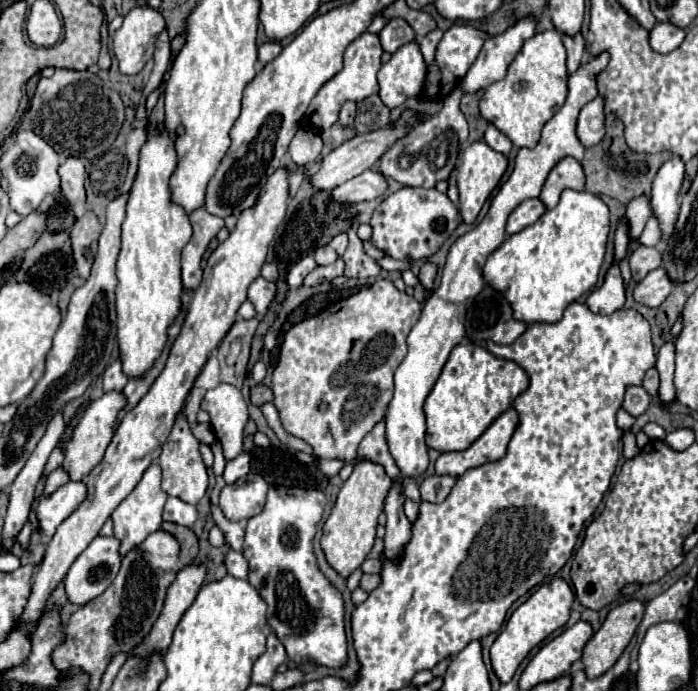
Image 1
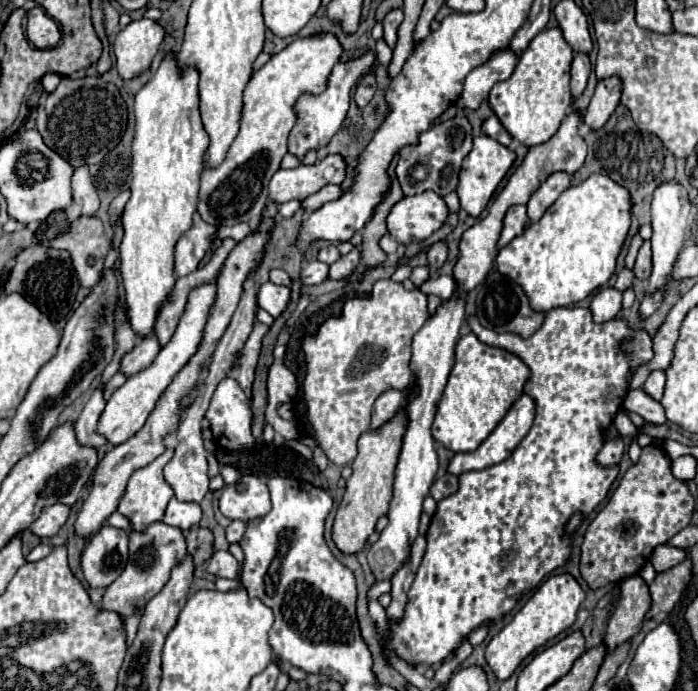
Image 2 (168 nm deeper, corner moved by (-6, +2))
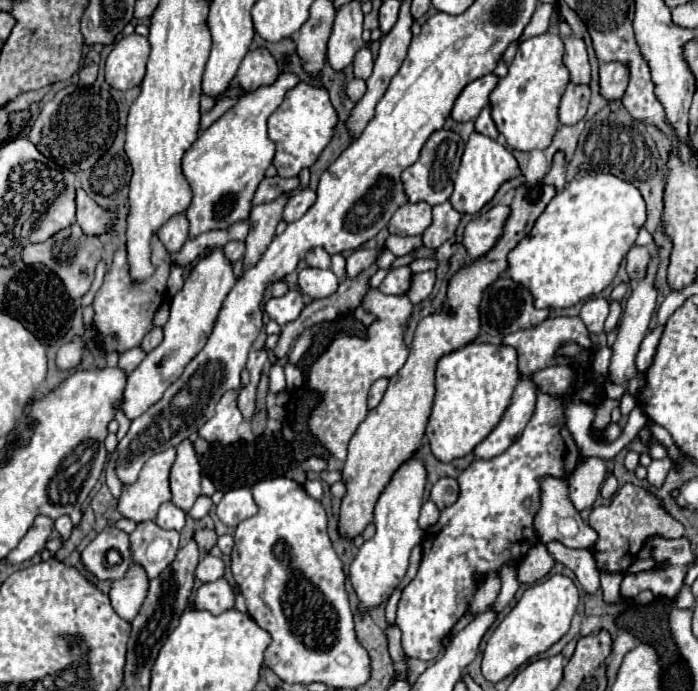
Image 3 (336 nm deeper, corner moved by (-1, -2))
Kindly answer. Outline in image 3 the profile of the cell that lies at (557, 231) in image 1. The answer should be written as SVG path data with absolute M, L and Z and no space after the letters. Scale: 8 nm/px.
M579 171L575 179L559 191L547 209L539 215L531 233L519 241L509 253L509 277L523 287L529 287L537 309L563 309L571 307L591 295L601 293L617 275L619 263L625 253L633 247L639 229L645 223L645 201L641 193L627 181L617 179L609 173L587 173Z

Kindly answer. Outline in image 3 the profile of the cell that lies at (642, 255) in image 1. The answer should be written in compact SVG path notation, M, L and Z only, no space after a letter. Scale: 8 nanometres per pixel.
M631 247L627 253L627 275L631 281L639 281L645 277L645 269L651 261L649 247Z

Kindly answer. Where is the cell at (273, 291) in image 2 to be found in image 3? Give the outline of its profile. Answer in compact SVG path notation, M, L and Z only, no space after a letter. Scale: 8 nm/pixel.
M287 291L283 297L273 297L265 303L265 313L277 321L281 327L289 321L297 319L301 309L305 307L305 299L299 291Z

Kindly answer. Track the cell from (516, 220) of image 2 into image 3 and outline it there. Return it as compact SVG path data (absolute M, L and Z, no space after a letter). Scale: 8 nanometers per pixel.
M495 205L485 215L477 217L475 221L471 221L467 225L463 245L467 247L467 253L473 259L487 255L495 247L495 243L503 235L505 219L509 219L509 207L507 205Z

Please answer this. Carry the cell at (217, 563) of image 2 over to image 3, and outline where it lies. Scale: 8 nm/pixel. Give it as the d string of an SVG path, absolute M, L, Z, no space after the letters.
M207 555L199 561L197 569L195 569L195 577L201 579L203 583L209 583L209 581L217 581L223 577L223 571L225 571L225 563L219 559L219 557L213 557L213 555Z

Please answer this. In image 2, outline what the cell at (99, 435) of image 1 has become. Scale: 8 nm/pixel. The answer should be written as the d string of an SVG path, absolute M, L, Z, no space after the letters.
M216 281L202 283L202 285L194 287L188 293L186 309L184 309L184 313L182 313L182 317L178 321L178 327L176 327L172 339L160 349L158 357L148 367L144 367L142 371L138 371L132 377L128 377L128 381L120 389L114 391L114 395L106 403L106 409L104 409L104 413L102 413L100 421L98 421L98 433L106 435L112 445L126 443L132 435L136 435L142 429L142 425L146 423L148 415L156 407L160 395L172 383L172 379L176 377L176 373L198 351L198 345L200 345L202 337L204 337L204 325L208 321L208 313L210 313L210 307L212 307L214 299L216 299Z

